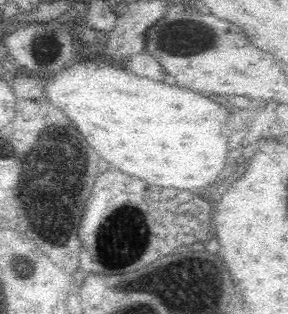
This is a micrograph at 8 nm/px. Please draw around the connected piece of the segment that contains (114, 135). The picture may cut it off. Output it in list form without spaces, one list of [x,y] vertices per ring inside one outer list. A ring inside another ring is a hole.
[[[88,42],[76,51],[66,67],[56,73],[42,75],[42,79],[46,77],[45,84],[42,84],[42,97],[74,122],[100,158],[118,170],[126,168],[126,174],[130,176],[138,176],[154,186],[180,188],[180,192],[185,193],[190,188],[204,188],[214,182],[220,172],[226,172],[222,174],[222,180],[226,180],[236,166],[241,143],[235,138],[235,132],[228,128],[229,108],[223,103],[216,104],[210,98],[182,90],[180,86],[140,78],[122,64],[106,61],[98,47]]]

